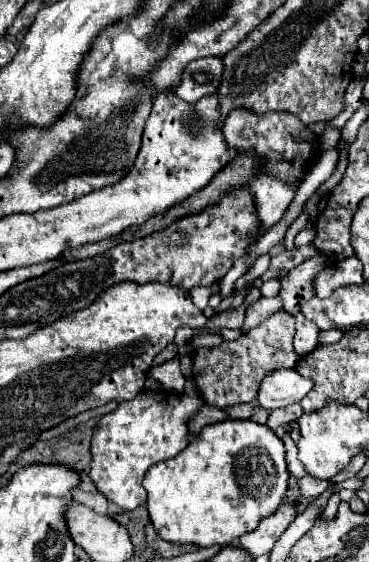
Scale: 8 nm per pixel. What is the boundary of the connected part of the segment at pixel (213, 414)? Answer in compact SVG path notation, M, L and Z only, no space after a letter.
M203 404L201 410L199 410L199 414L197 414L197 418L189 422L189 430L191 430L191 434L199 434L205 426L215 424L215 422L225 422L227 418L229 418L229 416L227 416L225 410Z

